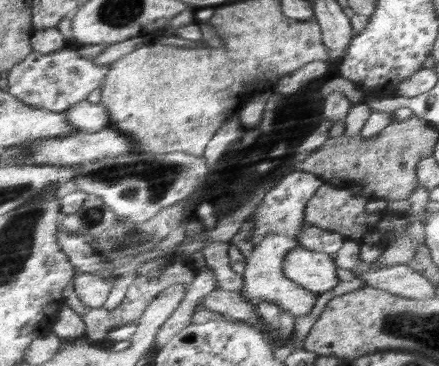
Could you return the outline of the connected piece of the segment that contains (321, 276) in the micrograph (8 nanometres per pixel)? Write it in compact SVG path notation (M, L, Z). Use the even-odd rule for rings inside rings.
M301 245L290 250L284 262L284 271L288 279L306 287L306 290L320 294L340 284L336 268L333 256L308 250Z

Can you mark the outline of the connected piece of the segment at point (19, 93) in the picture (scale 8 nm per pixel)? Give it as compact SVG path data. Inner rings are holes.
M70 43L65 49L51 54L31 53L25 61L9 70L8 93L21 99L26 106L56 113L62 113L70 106L84 101L90 92L105 82L110 65L98 66L92 60L81 58L77 54L79 47L76 43Z

